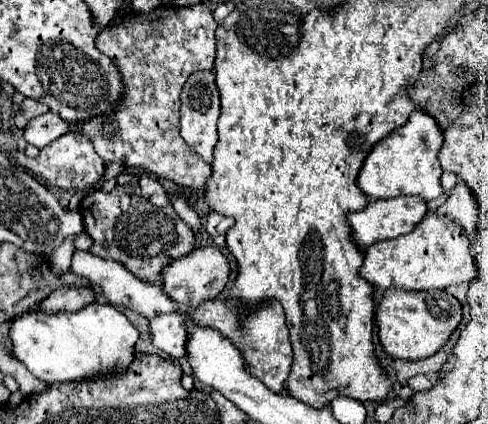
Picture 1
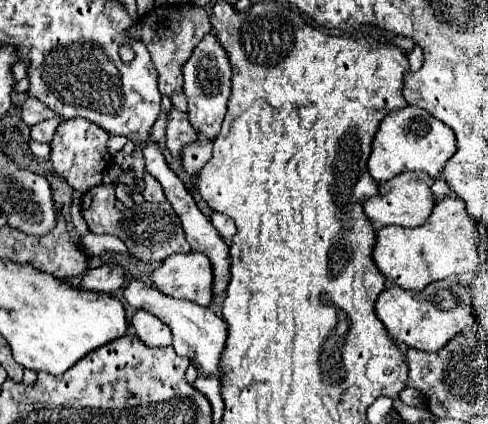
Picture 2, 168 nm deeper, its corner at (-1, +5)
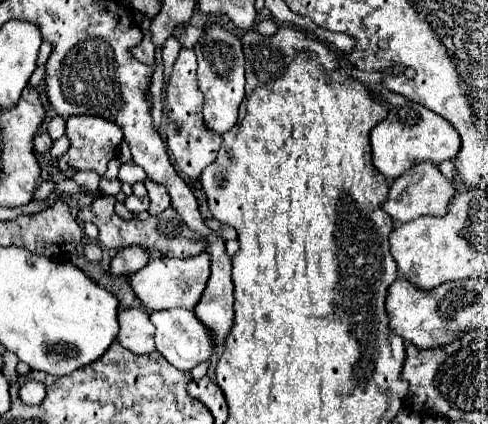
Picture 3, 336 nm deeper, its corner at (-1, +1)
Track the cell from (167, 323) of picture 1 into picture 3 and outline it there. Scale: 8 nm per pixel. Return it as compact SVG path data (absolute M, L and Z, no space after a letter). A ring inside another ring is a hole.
M126 308L118 312L118 336L116 340L134 354L154 352L154 324L148 318L146 310Z

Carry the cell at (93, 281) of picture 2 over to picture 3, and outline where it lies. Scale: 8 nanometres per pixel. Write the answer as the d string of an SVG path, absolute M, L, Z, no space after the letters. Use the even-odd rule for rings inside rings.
M128 246L118 250L118 254L110 262L110 274L114 276L128 276L138 272L150 262L150 254L142 246Z

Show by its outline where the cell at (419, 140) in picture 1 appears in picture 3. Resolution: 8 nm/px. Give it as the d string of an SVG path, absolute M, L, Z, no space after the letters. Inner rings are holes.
M374 88L370 92L374 98L382 98L390 108L388 116L370 134L372 162L386 178L396 180L400 174L404 174L406 170L410 170L410 166L414 166L418 162L432 160L432 162L440 164L458 154L460 134L448 120L444 120L436 112L432 112L432 110L420 106L418 102L412 102L400 94L394 94L388 90L374 90Z

